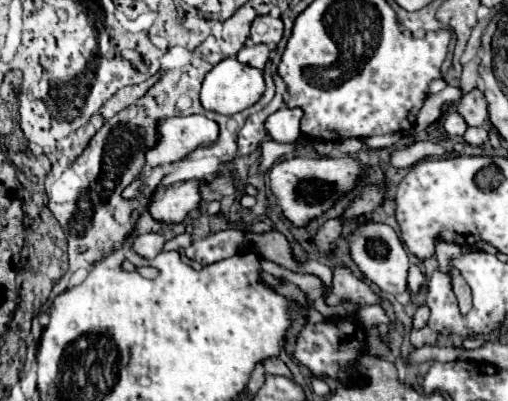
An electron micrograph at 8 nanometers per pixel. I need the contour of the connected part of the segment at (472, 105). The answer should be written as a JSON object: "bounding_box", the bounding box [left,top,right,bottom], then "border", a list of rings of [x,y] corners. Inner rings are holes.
{"bounding_box":[456,89,488,125],"border":[[[472,89],[470,93],[464,93],[456,105],[456,111],[464,117],[466,125],[484,125],[488,119],[486,111],[486,99],[480,89]]]}

